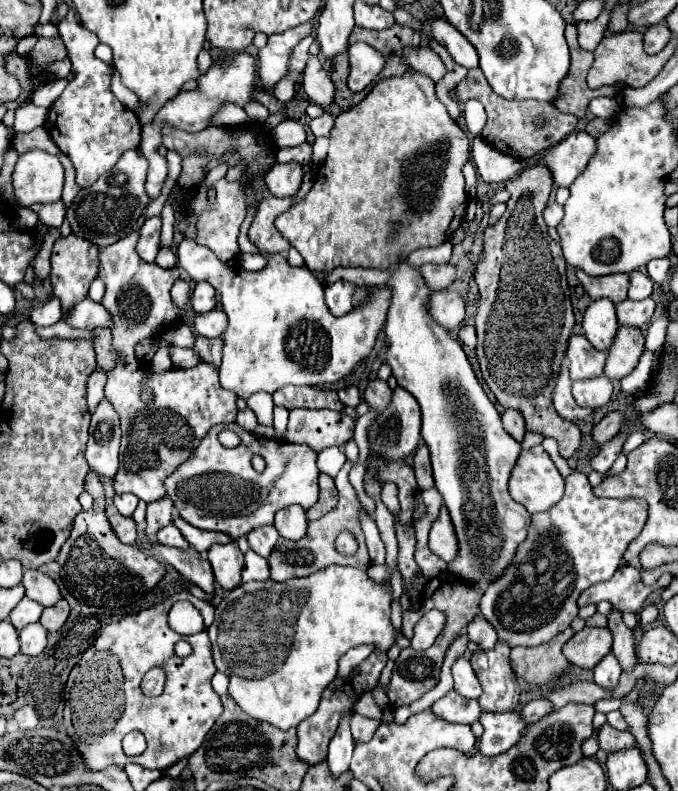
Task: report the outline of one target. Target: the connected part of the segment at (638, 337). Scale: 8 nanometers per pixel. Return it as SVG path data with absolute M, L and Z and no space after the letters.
M620 327L618 335L608 349L604 375L608 379L624 379L634 371L644 351L644 335L636 327Z

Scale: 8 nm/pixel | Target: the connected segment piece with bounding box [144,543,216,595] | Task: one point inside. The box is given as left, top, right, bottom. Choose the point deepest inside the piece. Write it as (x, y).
(189, 563)

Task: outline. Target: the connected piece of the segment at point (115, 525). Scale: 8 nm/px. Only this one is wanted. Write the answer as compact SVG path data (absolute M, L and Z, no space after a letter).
M110 513L110 525L112 529L116 531L116 535L120 537L122 543L126 545L134 545L136 539L138 539L138 533L136 533L136 523L132 517L124 517L120 513Z

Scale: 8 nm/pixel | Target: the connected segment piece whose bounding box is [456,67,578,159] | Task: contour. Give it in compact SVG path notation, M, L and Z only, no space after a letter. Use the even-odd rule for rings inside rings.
M480 67L470 69L466 79L462 79L456 85L456 97L460 101L468 101L468 99L478 99L488 113L488 123L482 131L482 137L496 147L498 151L518 157L518 159L532 159L534 155L554 147L556 143L560 143L568 133L572 133L578 125L578 119L574 115L568 113L560 113L552 103L544 103L544 101L504 101L500 99L492 87L488 85L484 73ZM540 119L544 125L538 129L534 125L534 121Z

